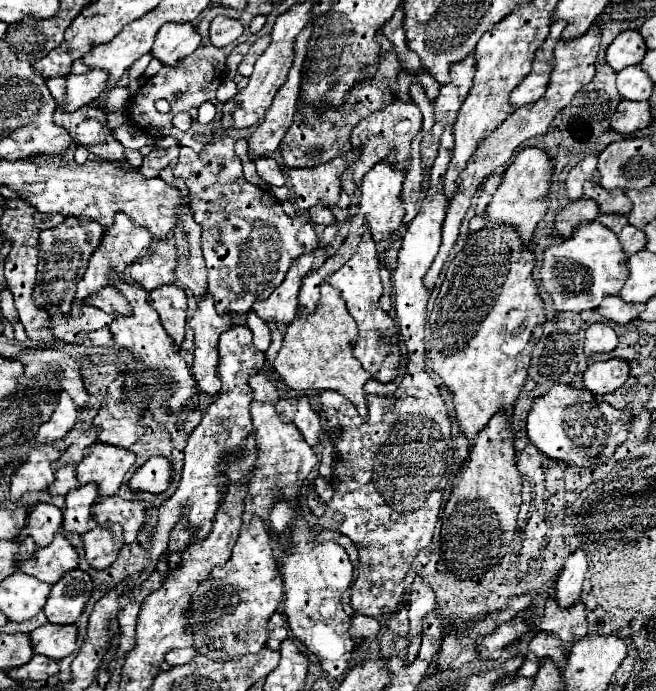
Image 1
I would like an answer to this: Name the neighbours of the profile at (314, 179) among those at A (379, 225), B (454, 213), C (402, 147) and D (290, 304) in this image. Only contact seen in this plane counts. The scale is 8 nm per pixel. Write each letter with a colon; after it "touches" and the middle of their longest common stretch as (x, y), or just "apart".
A: apart
B: apart
C: touches (350, 165)
D: apart

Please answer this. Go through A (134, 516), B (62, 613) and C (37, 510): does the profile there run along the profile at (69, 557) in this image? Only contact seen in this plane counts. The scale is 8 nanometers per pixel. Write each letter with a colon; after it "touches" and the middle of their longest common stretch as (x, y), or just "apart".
A: apart
B: touches (63, 574)
C: touches (52, 540)

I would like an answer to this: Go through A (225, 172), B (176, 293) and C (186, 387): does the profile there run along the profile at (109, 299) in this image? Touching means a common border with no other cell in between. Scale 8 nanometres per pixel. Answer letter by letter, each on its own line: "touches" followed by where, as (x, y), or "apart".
A: apart
B: apart
C: touches (125, 299)

